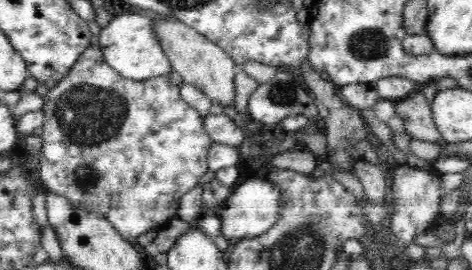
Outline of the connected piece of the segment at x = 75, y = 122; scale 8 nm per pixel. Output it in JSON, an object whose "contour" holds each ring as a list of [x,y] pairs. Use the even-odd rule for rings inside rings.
{"contour":[[[89,45],[85,51],[79,55],[77,62],[71,68],[67,78],[55,84],[53,88],[42,91],[44,103],[42,111],[44,112],[45,122],[43,123],[42,149],[37,155],[39,163],[38,174],[41,178],[42,186],[47,191],[68,198],[73,205],[85,207],[86,212],[97,212],[102,214],[119,232],[121,237],[136,245],[136,239],[149,231],[163,228],[171,219],[178,216],[179,201],[183,194],[195,188],[201,180],[201,176],[208,171],[207,152],[214,143],[213,139],[207,133],[203,126],[203,117],[201,114],[184,102],[181,98],[179,86],[172,84],[169,75],[154,76],[147,81],[135,81],[121,76],[114,68],[106,63],[103,53],[98,45]]]}

